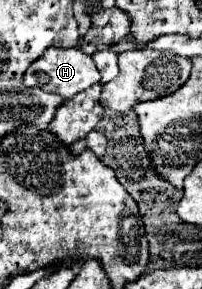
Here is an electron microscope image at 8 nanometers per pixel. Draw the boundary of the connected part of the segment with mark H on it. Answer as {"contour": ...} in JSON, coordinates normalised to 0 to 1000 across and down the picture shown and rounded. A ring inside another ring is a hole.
{"contour":[[[257,159],[178,215],[158,215],[139,249],[119,256],[119,291],[139,304],[208,304],[228,318],[267,318],[317,339],[376,332],[386,318],[446,304],[485,277],[495,277],[495,249],[485,249],[455,194],[406,180],[396,166],[267,166]]]}

